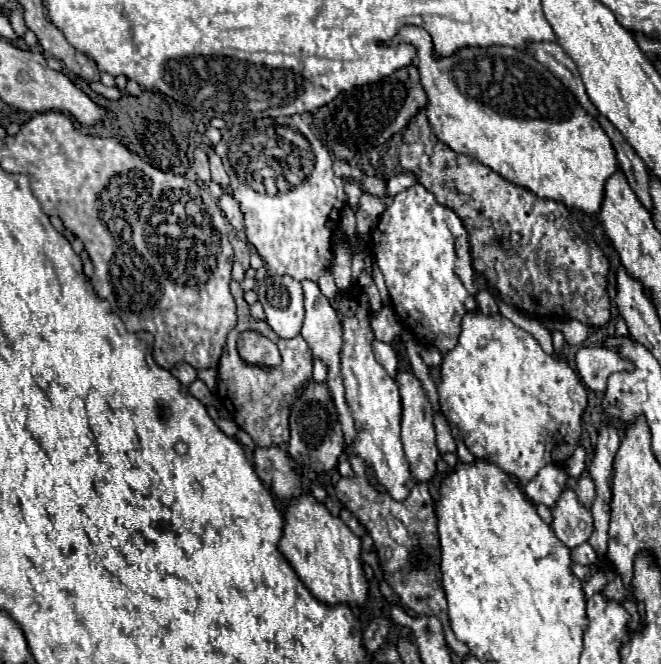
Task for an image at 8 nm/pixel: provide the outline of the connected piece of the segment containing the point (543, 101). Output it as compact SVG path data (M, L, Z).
M402 26L398 30L398 34L384 42L386 46L396 46L400 42L406 42L406 44L412 44L416 48L416 68L420 72L420 84L428 96L428 104L426 104L426 116L428 116L428 122L430 122L430 128L432 132L436 134L438 140L442 140L444 144L448 144L454 152L458 154L466 154L466 156L472 156L476 158L478 162L482 162L484 166L490 166L494 172L498 172L500 176L504 176L506 180L522 186L522 188L528 188L532 192L536 192L538 196L544 196L544 198L550 198L550 200L560 200L564 202L568 208L580 208L582 212L586 214L598 214L600 212L600 204L602 204L602 198L604 198L604 184L606 180L618 170L618 164L616 164L616 152L612 152L612 142L608 140L606 132L600 128L600 124L596 124L596 118L588 116L584 112L584 108L580 108L578 100L568 92L568 88L564 88L560 84L560 80L556 80L556 76L552 76L540 62L532 60L530 54L526 52L520 52L518 48L510 48L510 46L488 46L488 48L480 48L480 46L466 46L466 48L460 48L456 50L452 56L434 56L434 46L432 46L432 38L430 34L420 28L420 26Z

